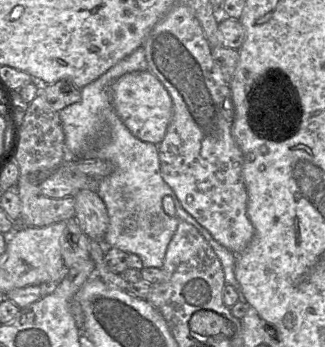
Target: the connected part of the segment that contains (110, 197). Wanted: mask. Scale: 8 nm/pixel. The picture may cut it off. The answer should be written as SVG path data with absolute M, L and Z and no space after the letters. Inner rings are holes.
M141 46L135 49L130 55L120 60L98 79L84 86L81 89L80 101L65 107L59 112L65 134L65 147L70 157L75 159L103 159L110 161L114 165L114 170L110 175L99 178L98 180L98 195L103 200L109 217L109 226L105 233L103 244L105 247L116 247L127 253L138 255L142 260L143 268L162 268L168 245L178 225L180 222L184 221L195 227L209 243L221 262L225 283L230 284L235 288L239 294L239 300L241 302L247 303L240 284L235 277L237 255L216 241L207 229L200 225L195 218L185 211L174 191L163 180L160 169L158 146L153 143L144 142L135 137L122 122L112 105L110 94L111 85L118 78L127 73L146 70L148 70L148 62L145 49ZM165 196L170 196L172 198L175 206L175 215L169 215L164 211L162 200ZM154 214L157 214L161 219L161 231L157 235L152 235L151 226L149 224L149 219Z

